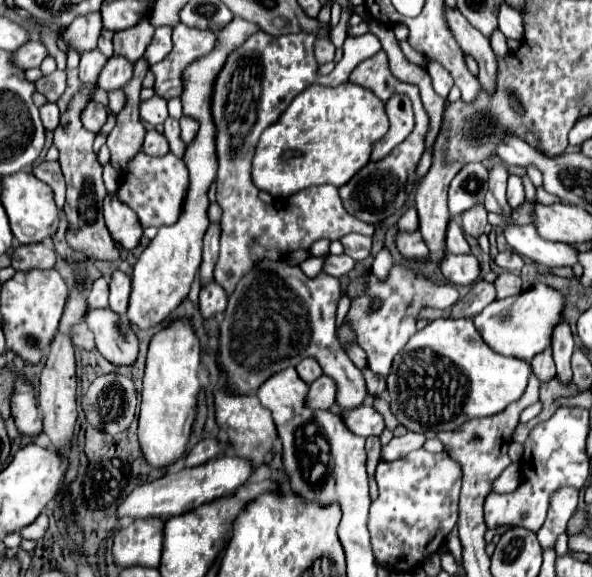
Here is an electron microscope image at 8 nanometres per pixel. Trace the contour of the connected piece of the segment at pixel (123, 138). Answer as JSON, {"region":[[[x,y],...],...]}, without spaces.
{"region":[[[141,57],[135,61],[133,67],[133,77],[131,81],[123,87],[123,93],[127,97],[125,107],[117,115],[117,125],[107,137],[107,147],[111,151],[111,165],[117,171],[125,171],[129,159],[139,151],[143,137],[145,137],[145,127],[139,117],[139,91],[141,91],[141,81],[145,73],[149,71],[147,59]]]}

